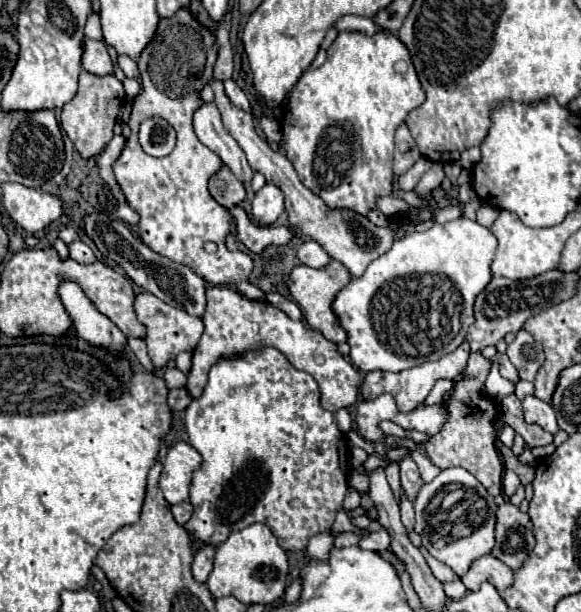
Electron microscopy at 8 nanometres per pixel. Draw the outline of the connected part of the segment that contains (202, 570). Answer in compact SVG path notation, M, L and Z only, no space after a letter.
M205 545L193 559L193 579L199 583L205 583L209 573L213 571L213 557L215 557L215 547Z

